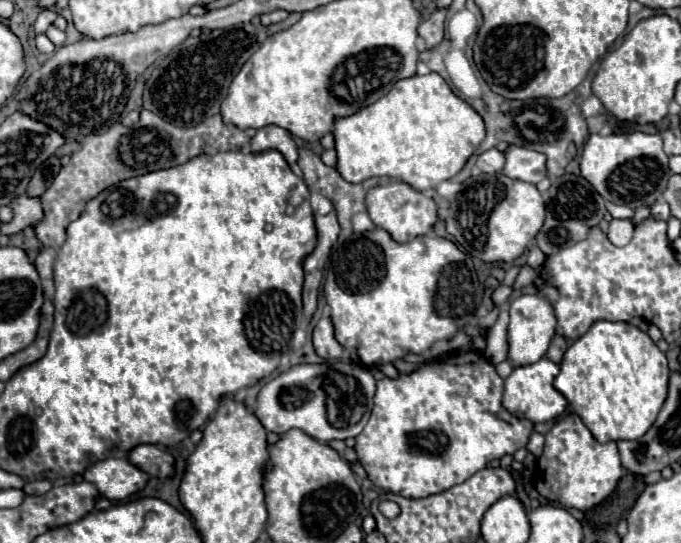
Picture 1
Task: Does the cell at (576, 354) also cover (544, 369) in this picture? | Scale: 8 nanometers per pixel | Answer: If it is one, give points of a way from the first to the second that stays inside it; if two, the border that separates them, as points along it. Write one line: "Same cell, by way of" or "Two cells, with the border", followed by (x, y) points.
Two cells, with the border (560, 365), (560, 372), (555, 378), (554, 385), (567, 399), (568, 410)

